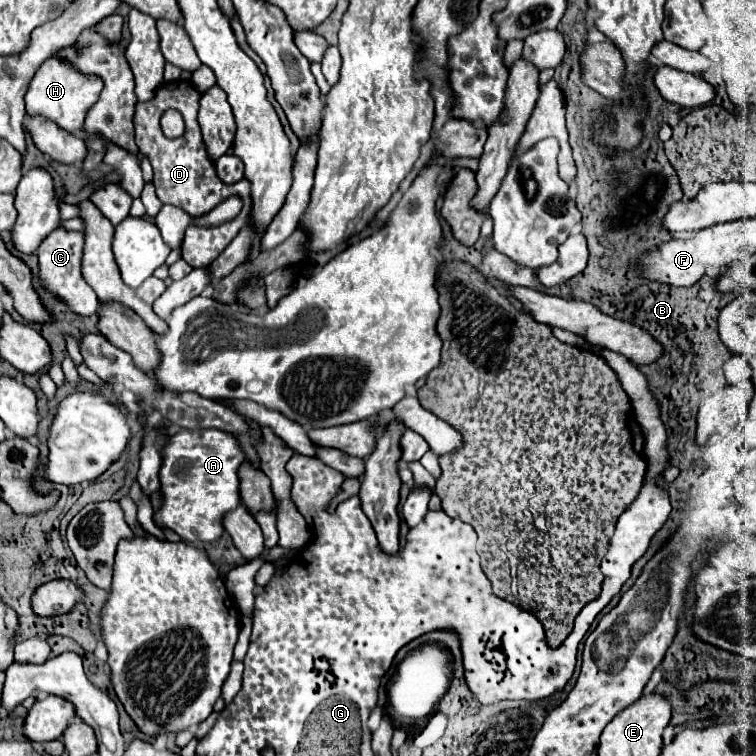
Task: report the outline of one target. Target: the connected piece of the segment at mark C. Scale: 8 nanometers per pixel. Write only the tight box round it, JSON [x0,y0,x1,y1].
[37,227,99,315]

